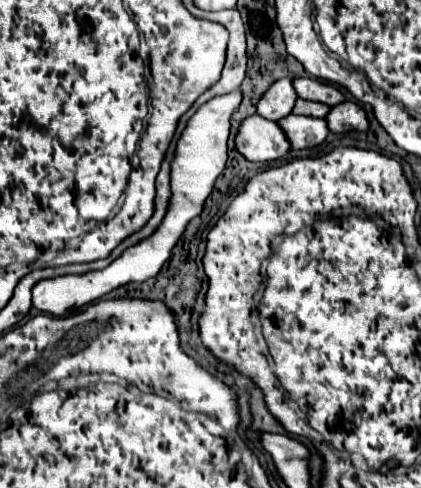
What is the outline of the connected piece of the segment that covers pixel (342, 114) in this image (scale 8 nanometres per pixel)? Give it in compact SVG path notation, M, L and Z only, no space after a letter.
M342 102L338 106L334 106L330 110L330 114L326 116L328 126L334 134L348 134L352 130L360 130L366 132L370 128L370 120L366 116L366 110L362 106L358 106L356 102Z

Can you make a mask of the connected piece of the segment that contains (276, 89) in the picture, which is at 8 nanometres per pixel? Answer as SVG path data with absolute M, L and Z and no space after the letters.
M280 78L276 80L268 92L260 98L258 102L258 114L268 118L268 120L282 120L288 114L292 114L294 104L298 100L298 94L292 86L290 78Z

